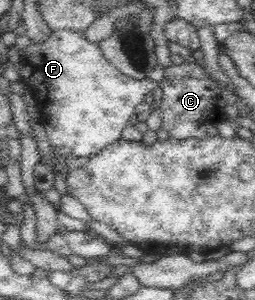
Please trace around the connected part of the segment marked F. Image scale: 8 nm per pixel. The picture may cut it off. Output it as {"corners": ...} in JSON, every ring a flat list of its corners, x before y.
{"corners":[[52,31,44,43,33,43,20,52,20,66,17,71,35,99,39,112,39,122,42,124,50,145,56,154,62,154,66,159,71,157,90,157,96,155,105,146,121,139,120,135,130,117,135,115,137,105,156,96,158,83,149,77,135,80,126,77,112,65,102,50,95,43,86,39,85,33,76,31]]}

